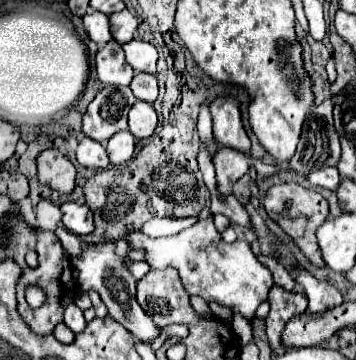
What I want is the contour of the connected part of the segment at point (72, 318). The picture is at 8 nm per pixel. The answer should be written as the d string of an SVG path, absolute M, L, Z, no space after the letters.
M71 304L71 306L65 308L65 318L63 318L63 322L65 322L73 332L81 332L87 325L85 318L83 318L83 312L81 312L75 304Z

